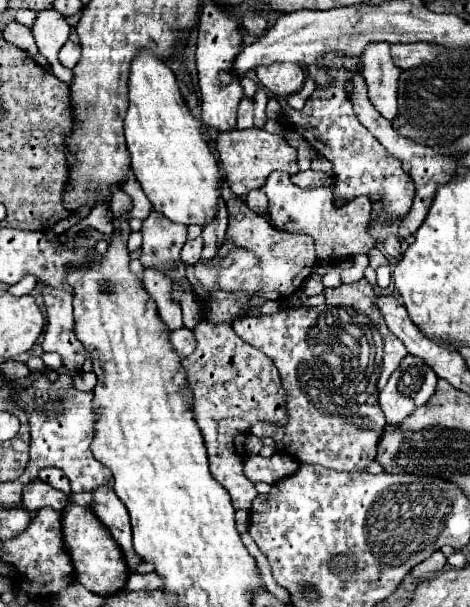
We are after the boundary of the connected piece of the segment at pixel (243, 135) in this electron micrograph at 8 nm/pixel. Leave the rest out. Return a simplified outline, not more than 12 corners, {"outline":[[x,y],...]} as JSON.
{"outline":[[259,128],[221,132],[227,184],[243,198],[275,170],[299,172],[297,150]]}

